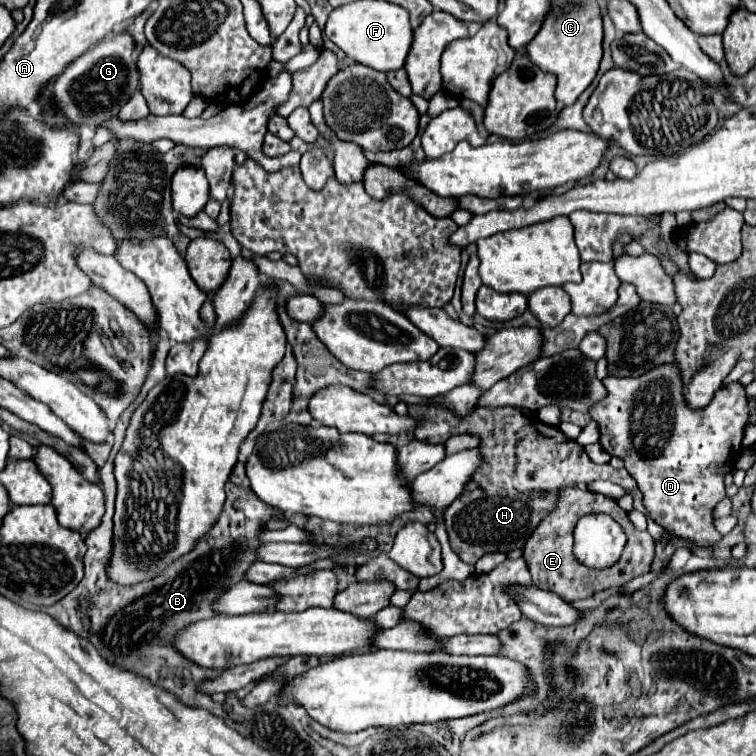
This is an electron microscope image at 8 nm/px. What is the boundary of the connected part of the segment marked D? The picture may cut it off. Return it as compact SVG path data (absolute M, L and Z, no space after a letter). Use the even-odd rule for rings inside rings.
M662 365L648 371L640 379L606 377L604 387L608 395L590 407L592 419L600 427L600 445L612 457L624 461L626 471L642 491L644 507L648 515L674 537L692 541L696 547L714 547L722 535L714 527L712 511L726 497L724 475L740 455L744 425L748 421L748 403L744 387L730 383L726 389L718 389L706 411L690 411L682 399L682 381L674 365Z

